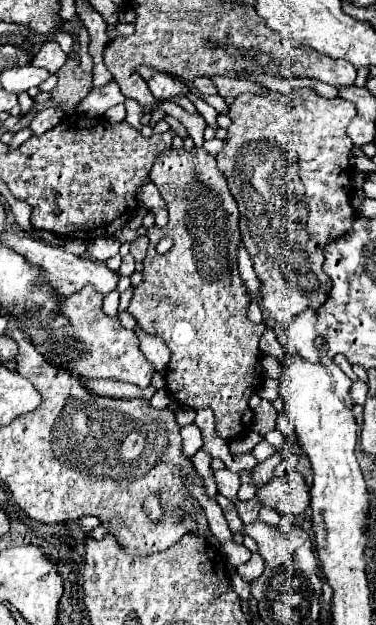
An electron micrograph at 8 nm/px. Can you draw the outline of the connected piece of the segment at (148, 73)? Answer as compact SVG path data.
M141 70L141 76L147 78L153 96L159 100L161 98L171 100L177 96L189 96L189 88L185 86L185 82L171 78L169 74L153 74L153 70Z

